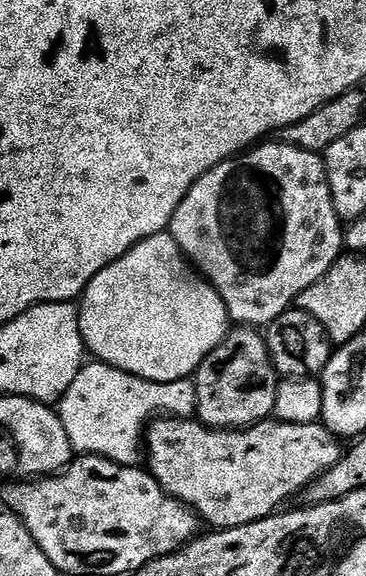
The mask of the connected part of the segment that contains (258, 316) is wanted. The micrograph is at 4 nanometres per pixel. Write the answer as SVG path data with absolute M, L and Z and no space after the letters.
M268 143L257 144L255 147L249 148L243 155L237 155L231 161L224 161L206 175L202 175L202 179L198 179L198 183L194 183L194 187L190 187L186 199L182 199L178 211L174 211L170 226L171 235L178 243L180 250L184 252L184 256L192 262L200 276L215 287L222 303L226 303L229 318L240 327L267 327L271 325L274 319L278 319L278 315L282 315L299 302L302 291L306 291L306 287L318 283L318 279L322 279L322 275L326 275L326 271L330 271L330 267L346 249L346 229L340 216L334 211L334 199L330 191L323 156L310 151L302 151L293 145L264 144Z

